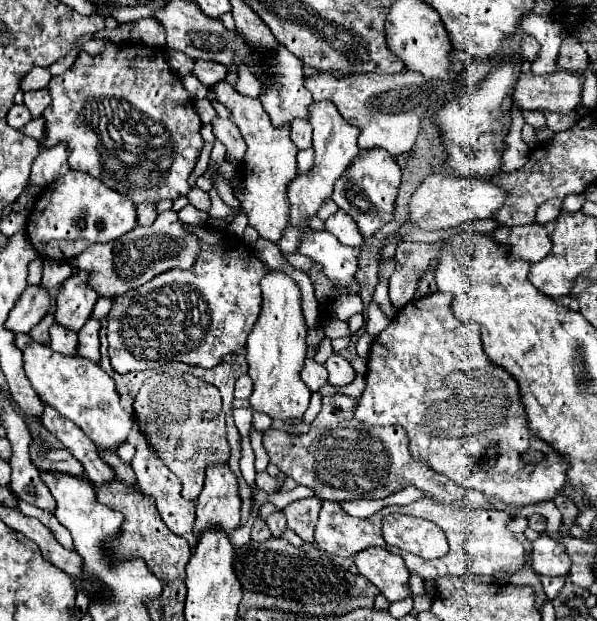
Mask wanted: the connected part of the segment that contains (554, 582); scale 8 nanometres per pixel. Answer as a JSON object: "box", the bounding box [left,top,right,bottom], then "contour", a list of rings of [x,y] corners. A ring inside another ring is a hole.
{"box":[539,575,565,599],"contour":[[[541,575],[539,579],[541,579],[543,589],[545,589],[545,595],[547,595],[549,599],[555,599],[555,597],[557,597],[557,593],[561,591],[563,583],[565,583],[565,579],[563,579],[563,577],[547,577],[547,575]]]}

